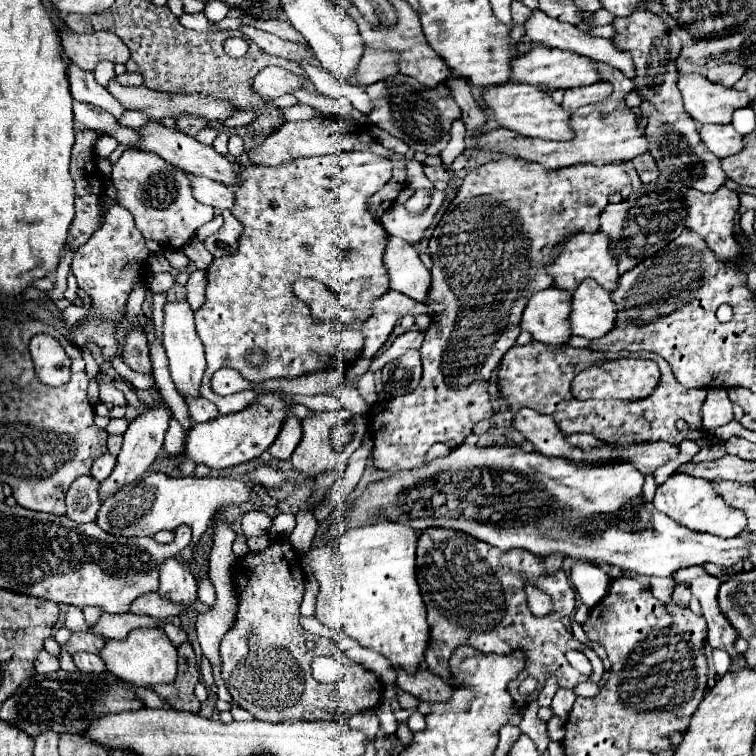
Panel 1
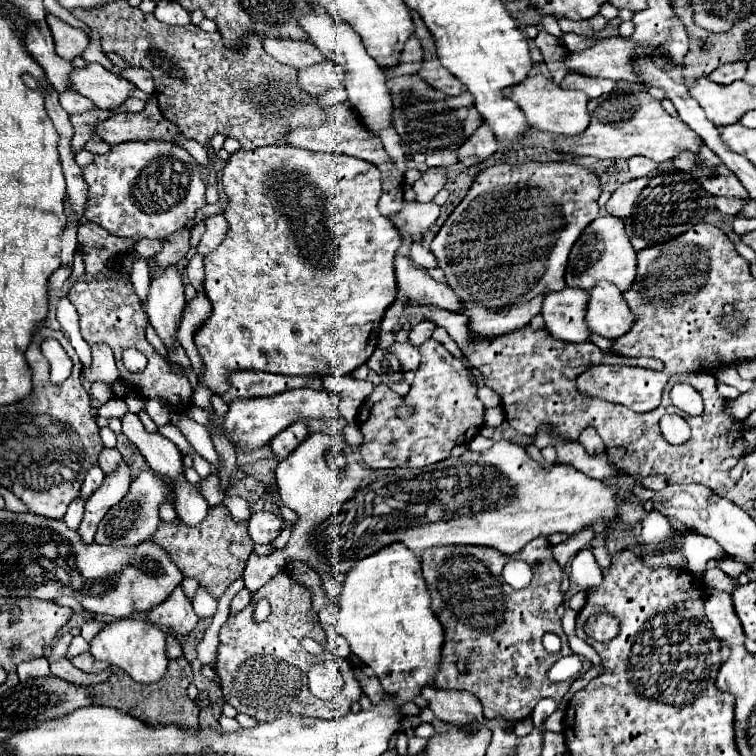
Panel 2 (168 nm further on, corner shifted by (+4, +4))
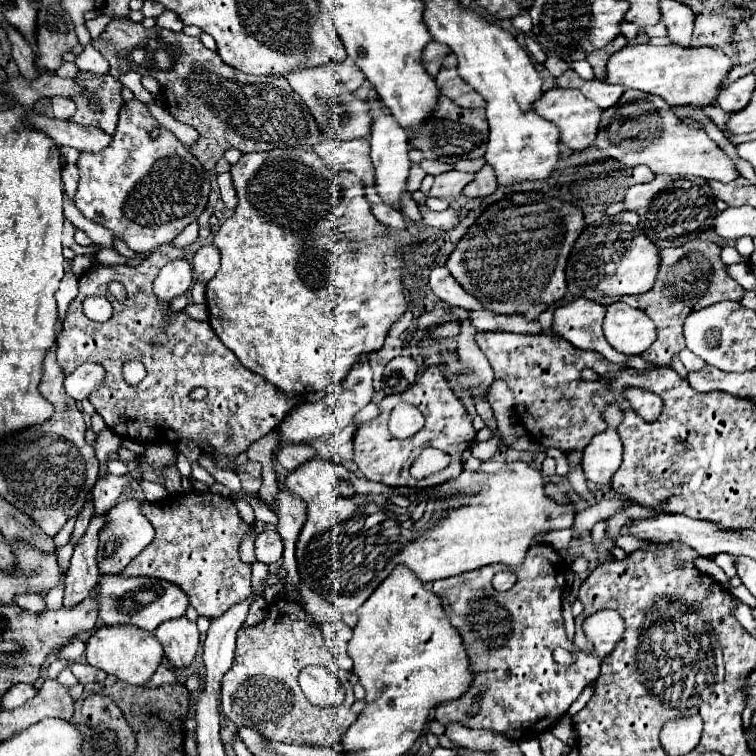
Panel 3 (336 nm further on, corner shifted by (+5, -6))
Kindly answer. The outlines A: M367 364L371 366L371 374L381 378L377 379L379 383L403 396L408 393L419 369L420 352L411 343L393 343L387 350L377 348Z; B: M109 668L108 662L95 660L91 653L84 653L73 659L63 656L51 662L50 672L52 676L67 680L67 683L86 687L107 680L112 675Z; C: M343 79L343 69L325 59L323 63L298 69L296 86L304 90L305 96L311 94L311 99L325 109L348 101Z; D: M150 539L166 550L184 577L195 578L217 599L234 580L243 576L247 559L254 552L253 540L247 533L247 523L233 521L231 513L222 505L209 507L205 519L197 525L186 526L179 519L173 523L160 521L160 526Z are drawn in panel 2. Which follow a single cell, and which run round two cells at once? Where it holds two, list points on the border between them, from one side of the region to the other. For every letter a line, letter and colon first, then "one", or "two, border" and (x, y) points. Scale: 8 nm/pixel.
A: one
B: two, border (71, 659), (70, 661), (79, 670), (85, 672), (97, 672), (108, 669)
C: two, border (342, 85), (327, 89), (314, 99)
D: one

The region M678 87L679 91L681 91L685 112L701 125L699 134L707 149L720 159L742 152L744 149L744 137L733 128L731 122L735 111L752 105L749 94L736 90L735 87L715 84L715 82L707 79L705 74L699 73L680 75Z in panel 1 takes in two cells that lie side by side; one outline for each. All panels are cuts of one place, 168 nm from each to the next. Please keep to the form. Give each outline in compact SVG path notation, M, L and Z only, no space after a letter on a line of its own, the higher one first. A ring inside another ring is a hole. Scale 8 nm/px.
M705 74L680 75L678 87L685 112L701 126L731 124L735 111L752 105L747 92L715 84Z
M705 124L700 127L699 134L707 149L717 158L734 156L744 149L744 137L732 124Z

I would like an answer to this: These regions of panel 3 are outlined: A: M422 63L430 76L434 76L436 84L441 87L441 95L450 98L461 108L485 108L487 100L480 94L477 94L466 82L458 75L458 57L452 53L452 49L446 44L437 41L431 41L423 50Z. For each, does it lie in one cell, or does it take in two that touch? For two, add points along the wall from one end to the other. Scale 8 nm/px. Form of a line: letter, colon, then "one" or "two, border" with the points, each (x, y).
A: two, border (451, 53), (449, 52), (443, 58), (435, 77)

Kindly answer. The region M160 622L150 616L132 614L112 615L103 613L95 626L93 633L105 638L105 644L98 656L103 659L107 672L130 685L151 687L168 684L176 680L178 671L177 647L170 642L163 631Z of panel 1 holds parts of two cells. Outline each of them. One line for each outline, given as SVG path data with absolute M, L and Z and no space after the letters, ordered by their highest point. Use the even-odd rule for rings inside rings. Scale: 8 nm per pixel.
M103 613L95 626L92 627L93 633L105 640L125 639L127 634L137 627L156 627L160 624L158 619L150 616L132 614L112 615Z
M160 625L156 627L137 627L125 639L106 640L98 656L103 659L107 672L130 685L151 687L168 684L176 680L178 671L177 647L170 642Z

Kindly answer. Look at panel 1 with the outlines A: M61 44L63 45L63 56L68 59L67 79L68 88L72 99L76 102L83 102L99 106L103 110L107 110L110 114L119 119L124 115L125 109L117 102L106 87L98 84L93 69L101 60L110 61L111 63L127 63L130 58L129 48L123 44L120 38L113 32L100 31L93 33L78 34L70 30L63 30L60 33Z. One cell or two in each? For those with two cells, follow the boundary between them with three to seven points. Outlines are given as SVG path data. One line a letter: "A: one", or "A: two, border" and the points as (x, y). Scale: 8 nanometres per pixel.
A: two, border (69, 62), (72, 61), (80, 69), (92, 71)

